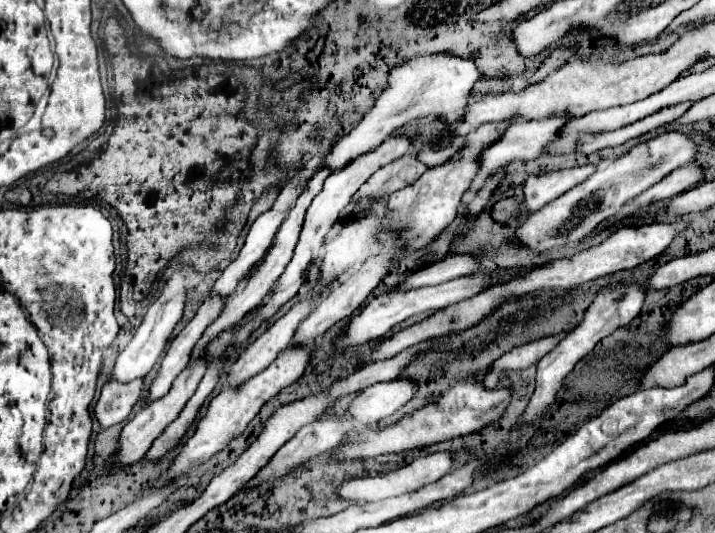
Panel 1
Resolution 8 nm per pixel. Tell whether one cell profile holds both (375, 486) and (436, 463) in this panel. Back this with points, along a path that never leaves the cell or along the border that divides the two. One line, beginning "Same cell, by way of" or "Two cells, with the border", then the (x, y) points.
Same cell, by way of (405, 478)

